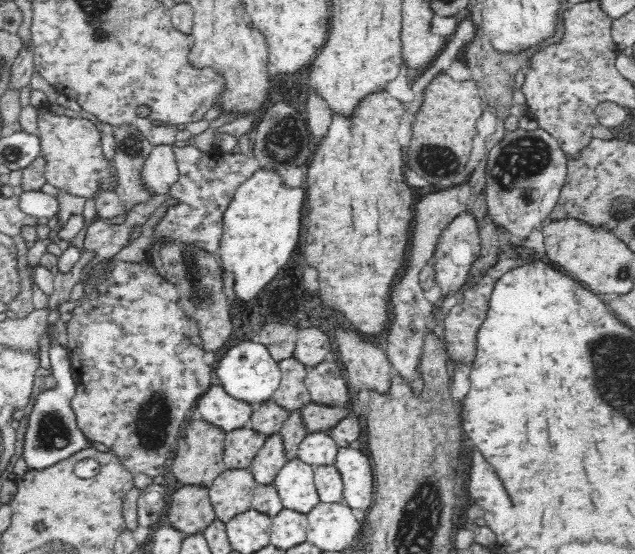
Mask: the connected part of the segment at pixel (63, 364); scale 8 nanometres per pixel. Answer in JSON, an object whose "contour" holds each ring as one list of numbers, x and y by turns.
{"contour":[[58,310,50,311,47,320,48,328,48,356,52,369,52,376,58,380,58,386,52,394,44,394,42,402,34,406,34,412,29,415,26,428,22,456,29,469,43,469,44,467,68,458,72,453,84,447,94,446,88,441,80,430,77,429,74,413,68,402,74,398,75,382,73,379,73,364,67,348,58,343,58,336,54,335,54,326,58,322]]}

